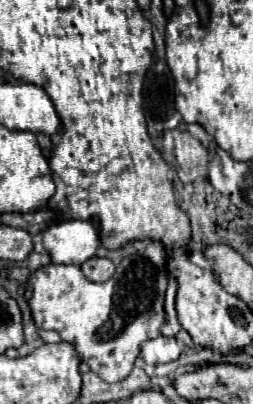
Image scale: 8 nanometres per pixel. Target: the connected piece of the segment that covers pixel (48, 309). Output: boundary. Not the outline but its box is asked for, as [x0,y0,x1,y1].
[29,243,167,383]

